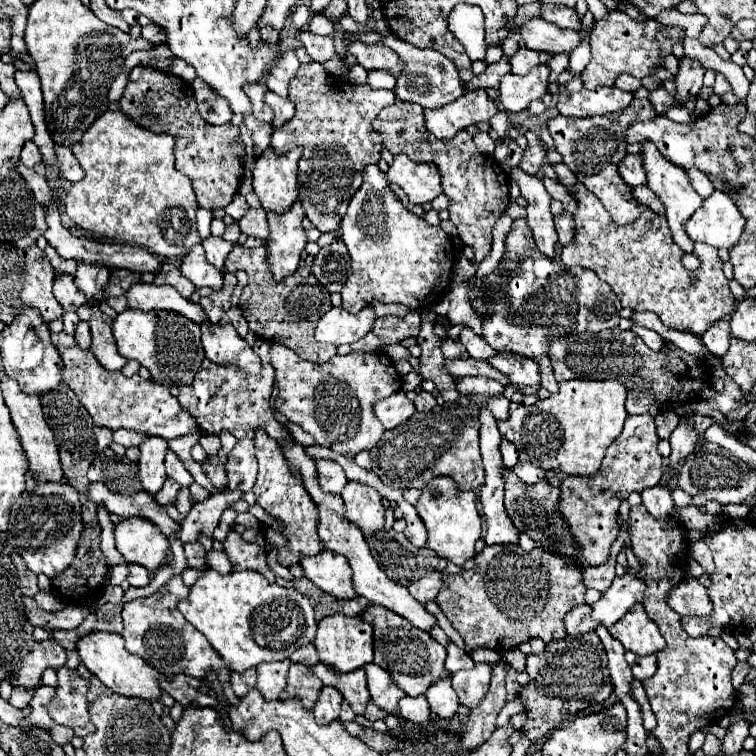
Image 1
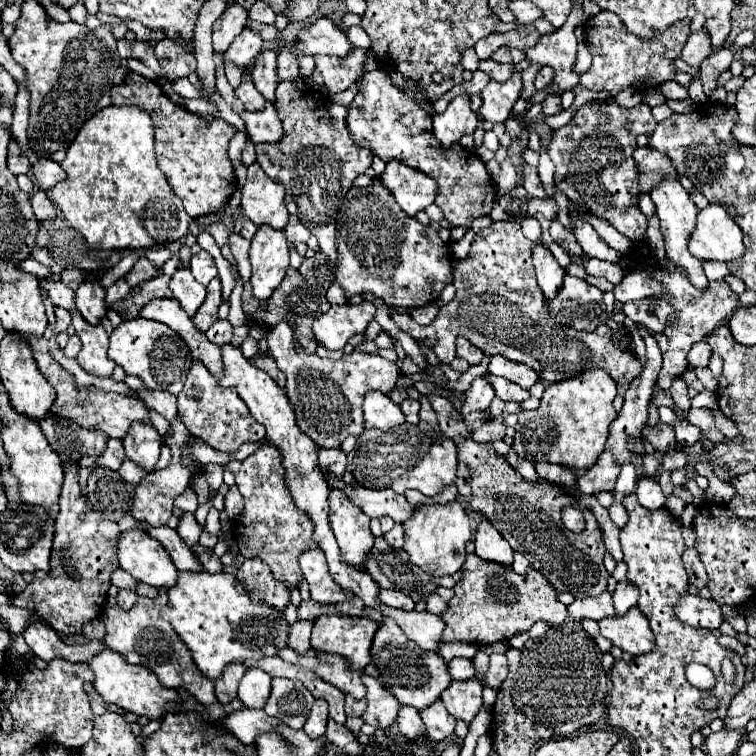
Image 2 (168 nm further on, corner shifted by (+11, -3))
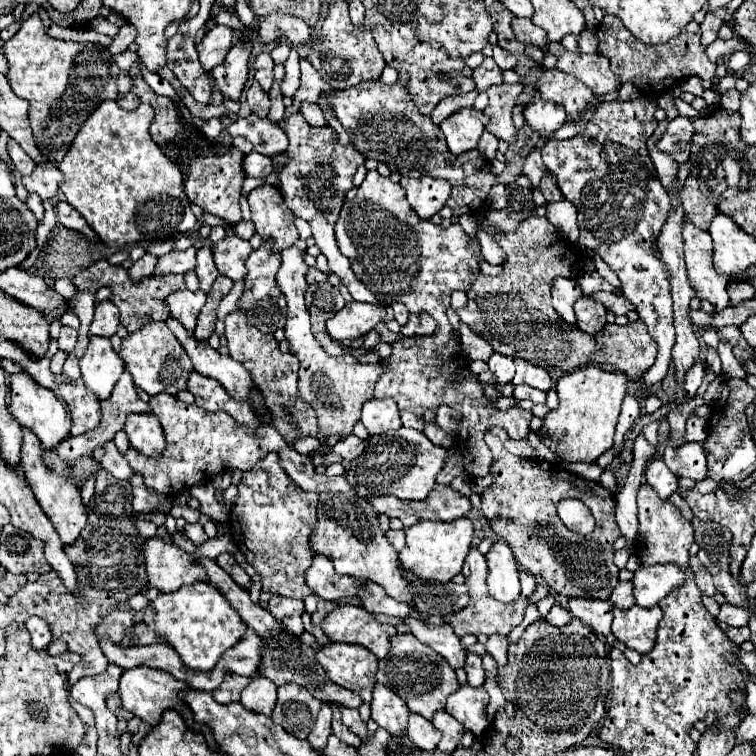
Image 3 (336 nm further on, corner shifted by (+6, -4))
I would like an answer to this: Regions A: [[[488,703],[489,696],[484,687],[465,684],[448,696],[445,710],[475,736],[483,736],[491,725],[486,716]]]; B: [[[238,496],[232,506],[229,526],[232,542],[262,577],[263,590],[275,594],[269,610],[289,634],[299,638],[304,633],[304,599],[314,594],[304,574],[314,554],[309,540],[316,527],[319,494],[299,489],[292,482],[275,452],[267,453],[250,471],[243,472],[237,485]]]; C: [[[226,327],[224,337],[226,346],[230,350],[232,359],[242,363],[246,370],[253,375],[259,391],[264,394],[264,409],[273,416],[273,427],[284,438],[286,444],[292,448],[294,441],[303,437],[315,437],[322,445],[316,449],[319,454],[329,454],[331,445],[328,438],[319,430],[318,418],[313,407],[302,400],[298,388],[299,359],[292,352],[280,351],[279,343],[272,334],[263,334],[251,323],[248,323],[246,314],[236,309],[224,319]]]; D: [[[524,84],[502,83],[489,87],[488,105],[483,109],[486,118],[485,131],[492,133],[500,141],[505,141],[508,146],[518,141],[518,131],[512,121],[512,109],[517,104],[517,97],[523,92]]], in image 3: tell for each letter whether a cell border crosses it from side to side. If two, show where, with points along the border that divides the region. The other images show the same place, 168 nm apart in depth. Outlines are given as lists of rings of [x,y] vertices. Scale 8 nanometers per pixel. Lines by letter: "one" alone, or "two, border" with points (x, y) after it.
A: one
B: two, border (275, 596), (279, 594), (303, 601)
C: one
D: one

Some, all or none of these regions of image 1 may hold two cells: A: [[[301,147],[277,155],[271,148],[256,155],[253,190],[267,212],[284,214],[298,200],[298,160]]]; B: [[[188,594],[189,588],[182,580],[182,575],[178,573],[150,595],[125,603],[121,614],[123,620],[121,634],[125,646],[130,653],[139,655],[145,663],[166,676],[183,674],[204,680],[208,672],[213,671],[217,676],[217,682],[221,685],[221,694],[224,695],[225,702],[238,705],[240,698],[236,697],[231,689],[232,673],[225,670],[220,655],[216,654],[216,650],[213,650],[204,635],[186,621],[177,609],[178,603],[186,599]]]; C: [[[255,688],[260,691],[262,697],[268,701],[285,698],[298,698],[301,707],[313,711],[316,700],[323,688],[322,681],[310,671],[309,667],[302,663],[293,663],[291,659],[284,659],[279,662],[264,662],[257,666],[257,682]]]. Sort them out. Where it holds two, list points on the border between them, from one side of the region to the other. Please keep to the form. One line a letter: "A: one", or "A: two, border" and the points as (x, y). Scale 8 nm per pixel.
A: one
B: one
C: two, border (291, 662), (286, 673), (284, 687), (280, 692), (281, 696)

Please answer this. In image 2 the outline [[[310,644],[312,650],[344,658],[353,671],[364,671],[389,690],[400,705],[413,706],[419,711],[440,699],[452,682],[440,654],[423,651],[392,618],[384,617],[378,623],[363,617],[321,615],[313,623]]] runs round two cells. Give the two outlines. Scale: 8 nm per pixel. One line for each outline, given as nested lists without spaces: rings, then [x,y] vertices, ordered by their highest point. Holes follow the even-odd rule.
[[[321,615],[313,623],[310,636],[311,649],[317,652],[336,654],[349,664],[353,671],[364,671],[364,667],[370,661],[370,649],[373,643],[378,622],[369,618]]]
[[[388,617],[378,623],[370,649],[370,661],[365,665],[364,673],[389,690],[400,705],[413,706],[419,711],[440,699],[452,682],[447,663],[440,654],[437,651],[423,651]]]

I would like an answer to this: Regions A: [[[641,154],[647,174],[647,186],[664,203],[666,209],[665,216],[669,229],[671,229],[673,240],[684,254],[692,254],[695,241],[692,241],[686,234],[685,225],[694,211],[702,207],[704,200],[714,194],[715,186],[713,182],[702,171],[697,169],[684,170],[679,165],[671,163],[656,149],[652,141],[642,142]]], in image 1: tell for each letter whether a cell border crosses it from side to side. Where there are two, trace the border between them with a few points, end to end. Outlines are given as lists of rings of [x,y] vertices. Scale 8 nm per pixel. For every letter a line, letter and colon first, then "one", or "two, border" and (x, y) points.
A: two, border (687, 170), (689, 183), (704, 199)

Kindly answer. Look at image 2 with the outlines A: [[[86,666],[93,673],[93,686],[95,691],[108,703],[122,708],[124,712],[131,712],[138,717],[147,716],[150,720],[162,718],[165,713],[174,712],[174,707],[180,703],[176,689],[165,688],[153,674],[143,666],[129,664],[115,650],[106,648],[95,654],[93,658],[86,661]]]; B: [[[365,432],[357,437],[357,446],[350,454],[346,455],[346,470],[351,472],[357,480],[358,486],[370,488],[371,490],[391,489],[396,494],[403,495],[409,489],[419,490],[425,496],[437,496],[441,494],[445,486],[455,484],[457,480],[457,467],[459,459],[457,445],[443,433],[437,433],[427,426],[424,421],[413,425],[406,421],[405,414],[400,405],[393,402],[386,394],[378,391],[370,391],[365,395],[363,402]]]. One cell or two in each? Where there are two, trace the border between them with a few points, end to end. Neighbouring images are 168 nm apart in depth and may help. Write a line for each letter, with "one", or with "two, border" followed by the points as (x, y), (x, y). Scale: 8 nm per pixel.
A: one
B: two, border (405, 421), (387, 429), (366, 429)

